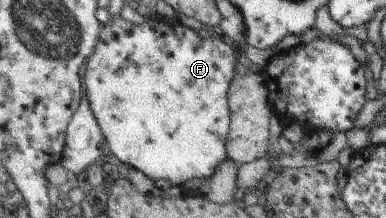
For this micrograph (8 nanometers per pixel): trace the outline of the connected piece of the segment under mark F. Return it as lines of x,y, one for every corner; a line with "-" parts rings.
120,16
110,18
101,31
100,41
89,57
87,65
84,67
83,87
84,98
88,98
95,118
103,131
106,139
107,149
121,162
133,168
139,169
154,181
167,179
173,185
182,186
188,179
210,179
220,167
229,159
228,139
232,132
232,111
229,104
229,87
234,81
237,71
238,52
234,51
230,45
226,45
221,38
214,33
212,37
203,39
197,31
179,23
166,25
160,19
155,21
145,20
141,24
132,23

